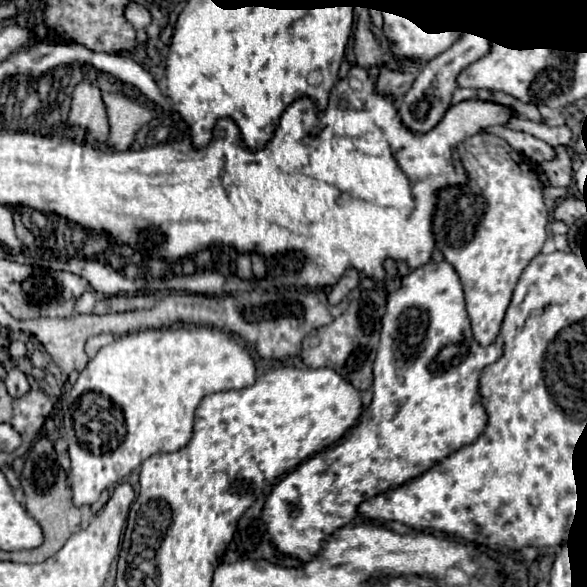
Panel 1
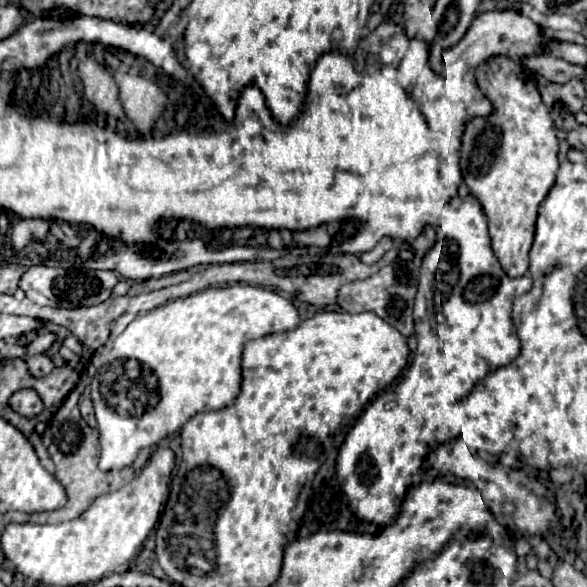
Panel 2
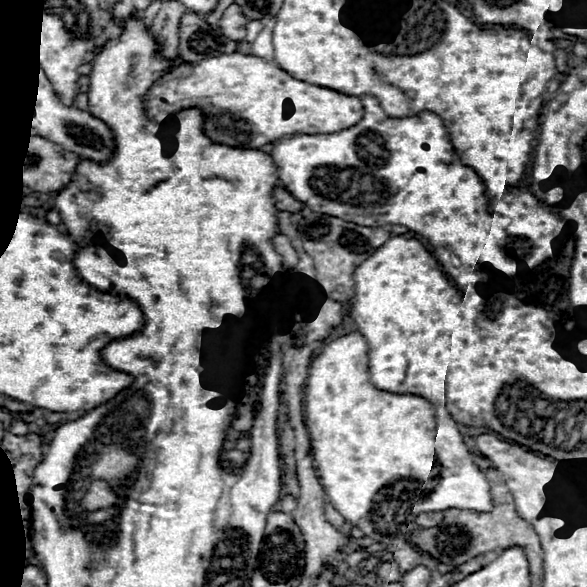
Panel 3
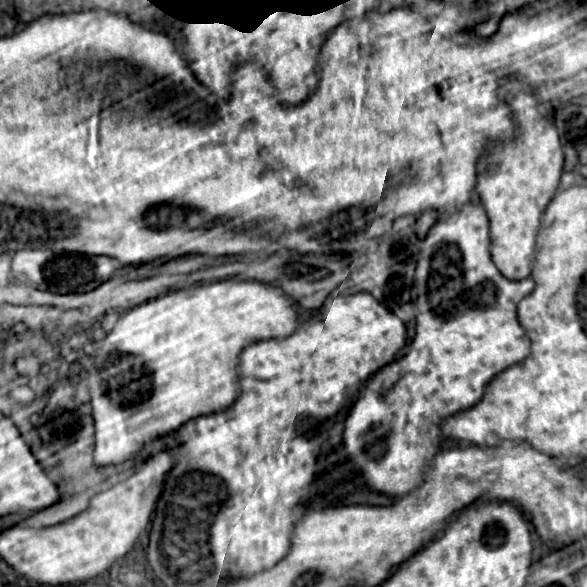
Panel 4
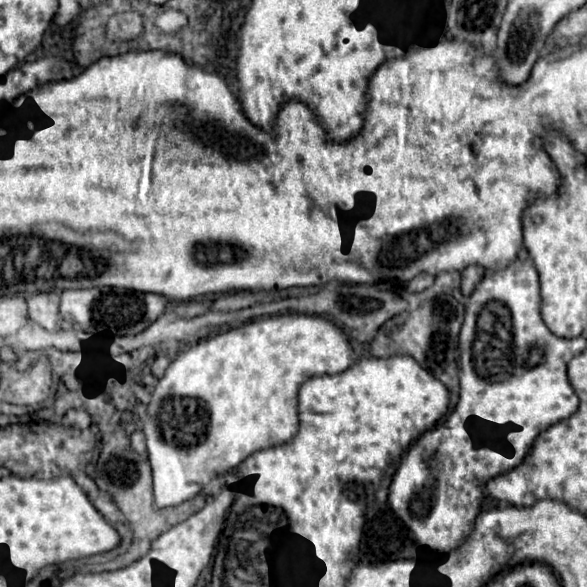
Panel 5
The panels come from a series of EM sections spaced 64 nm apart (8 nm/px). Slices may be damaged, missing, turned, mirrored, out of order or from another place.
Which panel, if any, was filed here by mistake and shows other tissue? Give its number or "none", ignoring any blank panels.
none

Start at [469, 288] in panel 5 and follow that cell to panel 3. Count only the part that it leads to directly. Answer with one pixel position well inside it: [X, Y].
[285, 201]

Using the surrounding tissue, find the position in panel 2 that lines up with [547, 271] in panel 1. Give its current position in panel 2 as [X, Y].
[564, 203]

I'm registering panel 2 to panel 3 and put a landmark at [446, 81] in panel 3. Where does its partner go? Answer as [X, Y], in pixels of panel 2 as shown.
[555, 357]

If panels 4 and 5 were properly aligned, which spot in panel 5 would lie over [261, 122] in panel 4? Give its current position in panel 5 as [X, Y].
[307, 160]

